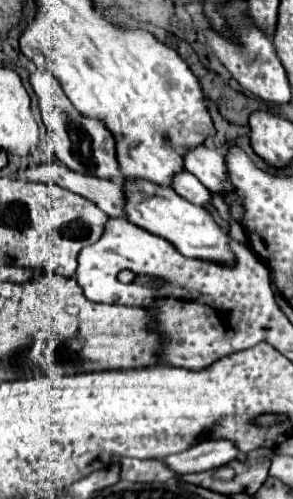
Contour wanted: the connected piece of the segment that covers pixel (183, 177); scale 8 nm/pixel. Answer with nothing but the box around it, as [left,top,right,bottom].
[173,170,213,208]

